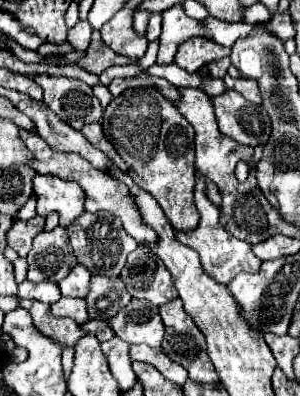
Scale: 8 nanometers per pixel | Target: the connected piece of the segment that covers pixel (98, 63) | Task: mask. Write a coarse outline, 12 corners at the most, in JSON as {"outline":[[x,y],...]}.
{"outline":[[93,34],[89,50],[77,64],[99,76],[113,64],[127,64]]}

